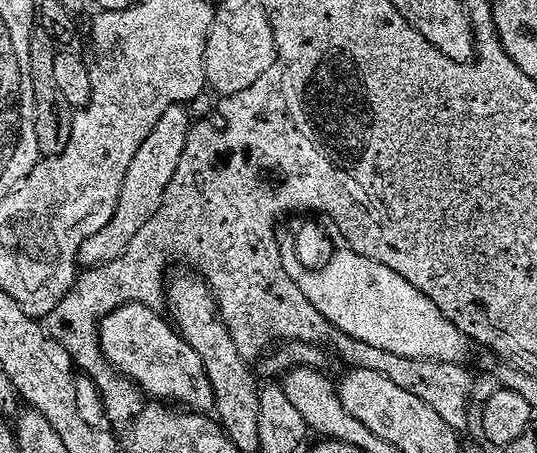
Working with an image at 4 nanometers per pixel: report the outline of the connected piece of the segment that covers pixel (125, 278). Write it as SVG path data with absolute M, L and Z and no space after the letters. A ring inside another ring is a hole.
M244 87L244 91L236 91L233 95L226 95L221 98L222 101L207 117L202 117L193 122L190 126L190 137L184 143L184 151L180 155L180 163L176 167L176 175L172 175L172 179L168 183L168 187L164 191L164 199L160 199L160 207L156 207L156 215L152 215L152 219L148 219L148 223L144 223L144 227L140 227L140 231L136 231L136 236L132 238L132 243L128 243L125 251L116 259L112 259L103 265L91 265L83 268L78 276L74 278L74 286L68 291L68 295L64 295L64 299L60 299L60 303L56 303L56 307L52 311L48 311L48 315L44 319L44 328L47 333L53 335L57 341L64 347L64 351L68 351L70 358L74 360L75 366L81 369L87 377L92 379L92 383L98 388L98 394L102 396L102 409L108 415L110 424L115 427L129 426L130 422L138 416L138 412L144 404L144 394L138 388L138 384L130 380L124 374L118 372L111 365L110 361L102 353L102 348L98 346L98 325L102 322L103 317L106 317L116 307L127 305L135 301L141 305L158 307L164 301L164 277L162 281L162 272L166 269L166 264L169 261L187 261L191 270L197 271L206 284L210 286L210 292L214 295L214 300L218 302L218 312L222 321L228 327L228 331L232 335L232 341L236 344L236 349L240 352L240 357L251 363L255 362L262 353L265 353L275 344L275 342L306 342L309 345L317 346L320 341L327 341L330 345L335 345L338 348L339 357L347 361L347 366L355 369L367 369L368 371L377 371L379 375L385 375L388 379L392 379L392 383L397 383L403 391L412 391L412 395L416 395L416 399L424 399L424 403L428 403L428 407L432 407L432 411L436 411L440 415L440 419L444 419L444 423L448 423L452 428L462 431L466 425L466 408L470 405L470 373L465 368L465 364L453 361L446 363L444 361L425 361L424 359L410 359L404 355L392 355L392 351L380 351L380 347L371 347L369 343L360 343L360 339L352 339L348 335L344 335L339 329L328 323L328 319L324 319L324 315L320 315L320 311L316 311L316 307L312 307L312 303L308 303L308 299L304 299L304 294L300 291L300 287L296 287L296 283L292 283L292 279L288 275L288 271L284 271L284 263L280 255L280 247L278 246L278 229L275 223L268 223L268 227L242 227L251 217L253 210L248 210L251 205L262 205L261 207L269 207L272 202L281 199L286 203L290 199L288 192L288 179L293 166L296 167L299 163L299 157L296 151L297 130L286 126L286 121L281 121L279 118L279 109L276 108L269 114L266 109L258 109L258 117L254 117L254 121L250 121L250 129L254 129L254 137L250 137L250 141L258 141L258 145L254 145L254 149L250 149L250 153L234 153L234 120L236 119L236 111L240 108L240 100L248 94L249 87Z

